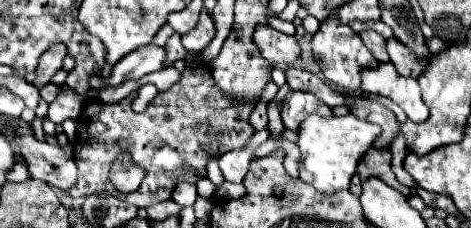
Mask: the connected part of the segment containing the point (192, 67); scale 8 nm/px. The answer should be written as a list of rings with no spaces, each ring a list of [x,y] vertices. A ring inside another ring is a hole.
[[[188,54],[184,63],[186,70],[182,72],[180,82],[170,90],[160,92],[144,112],[132,110],[136,94],[130,94],[116,104],[102,104],[100,108],[96,98],[88,100],[90,104],[84,106],[78,122],[78,140],[74,150],[78,182],[68,192],[70,196],[108,192],[134,204],[136,208],[146,208],[170,198],[176,180],[188,180],[194,184],[196,176],[204,176],[206,160],[210,156],[220,156],[246,144],[246,140],[254,134],[248,116],[260,97],[241,101],[236,96],[222,96],[222,92],[214,88],[210,67],[198,54]],[[126,152],[132,156],[134,164],[146,170],[144,182],[132,194],[122,194],[108,180],[114,158]]]

